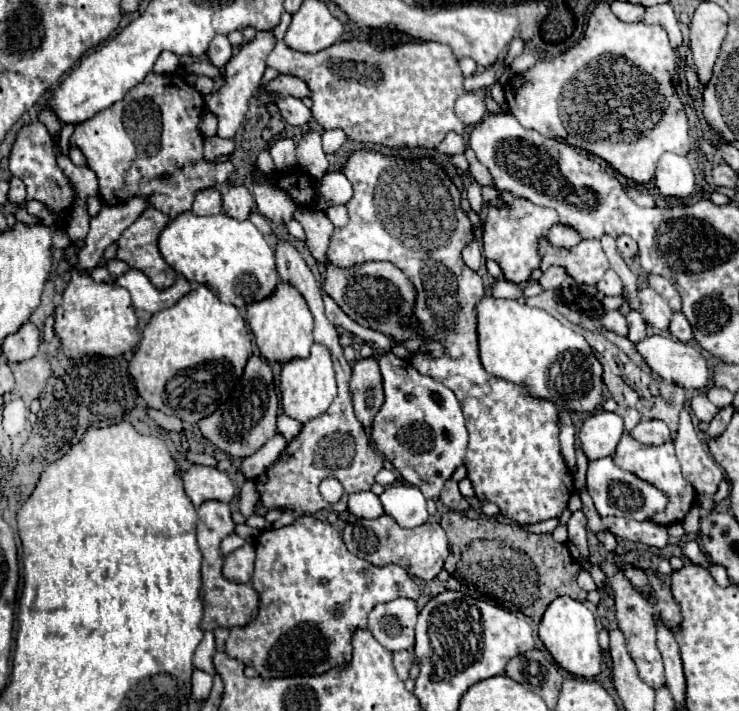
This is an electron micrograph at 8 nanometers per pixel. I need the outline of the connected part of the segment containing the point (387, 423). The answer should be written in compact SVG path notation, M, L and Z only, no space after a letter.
M392 352L380 356L378 364L384 380L384 406L372 422L372 442L400 472L402 480L420 488L426 498L438 498L446 480L464 462L468 446L460 402L444 384L416 372L408 360Z

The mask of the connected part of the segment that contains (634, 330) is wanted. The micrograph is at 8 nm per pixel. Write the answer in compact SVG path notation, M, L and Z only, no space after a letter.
M632 308L630 314L626 316L626 320L628 320L628 330L630 330L628 340L632 340L632 342L636 342L636 340L644 340L644 336L646 336L646 322L644 322L642 314L640 314L638 310Z

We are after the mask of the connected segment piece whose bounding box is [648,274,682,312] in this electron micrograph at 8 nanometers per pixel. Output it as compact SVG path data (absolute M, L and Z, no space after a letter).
M650 274L648 276L648 282L650 282L650 286L670 304L670 308L674 310L674 312L678 312L680 308L682 308L682 302L680 302L680 294L678 294L678 290L676 290L676 286L668 280L668 278L664 278L664 276L656 276L656 274Z

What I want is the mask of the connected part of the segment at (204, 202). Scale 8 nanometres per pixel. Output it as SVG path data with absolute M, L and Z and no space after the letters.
M208 188L208 190L200 190L196 194L192 214L210 216L210 214L220 214L220 212L222 212L222 196L218 190Z

